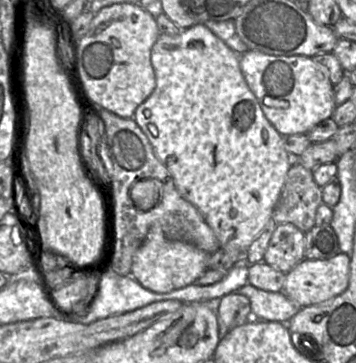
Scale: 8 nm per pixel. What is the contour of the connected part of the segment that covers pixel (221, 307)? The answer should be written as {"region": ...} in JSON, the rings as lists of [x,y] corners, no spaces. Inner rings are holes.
{"region":[[[238,292],[223,296],[215,302],[221,338],[223,334],[243,325],[250,320],[251,305],[249,299]]]}

